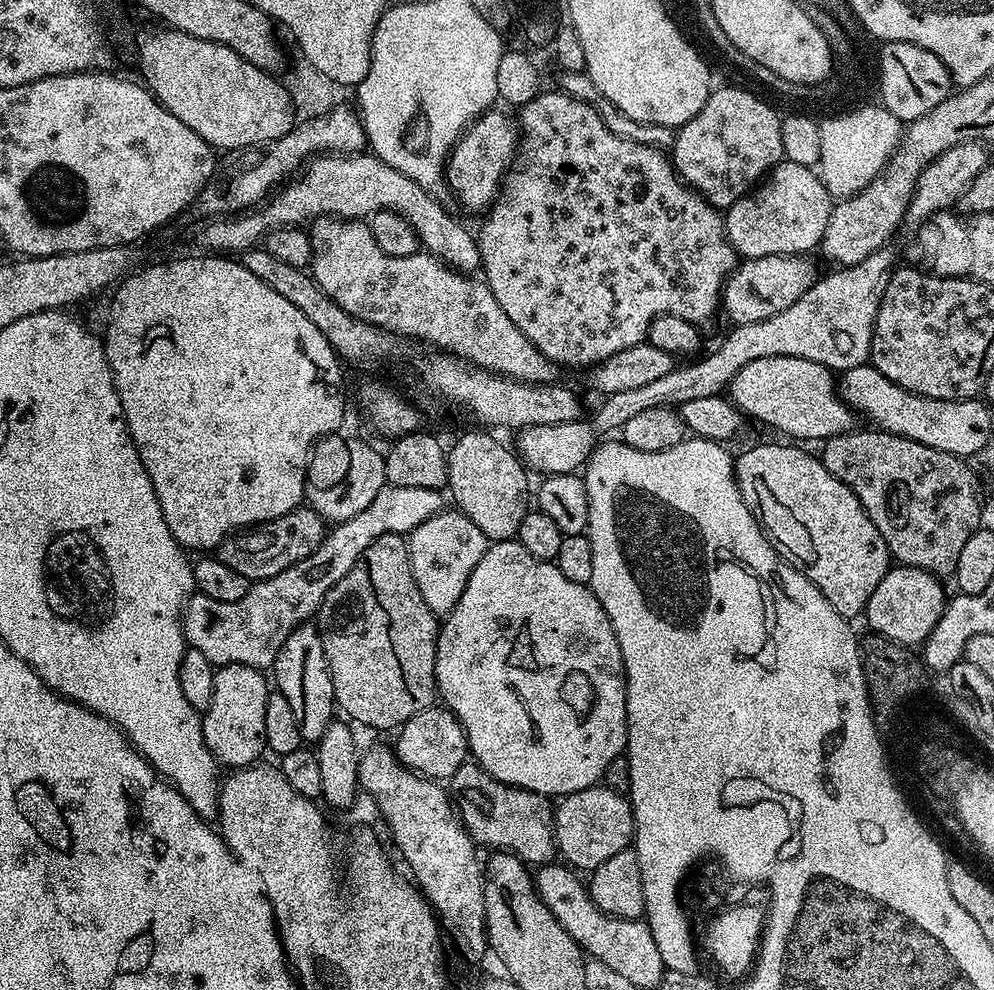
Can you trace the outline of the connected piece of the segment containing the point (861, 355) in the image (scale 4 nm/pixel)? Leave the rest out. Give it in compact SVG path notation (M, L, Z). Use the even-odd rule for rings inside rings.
M890 244L884 245L852 267L834 270L836 272L824 278L819 277L792 306L771 318L763 319L761 323L744 323L731 327L722 345L707 358L694 362L691 366L677 365L665 377L658 378L647 386L605 397L604 406L598 410L597 428L604 432L611 425L612 429L619 430L627 419L637 415L639 411L679 406L690 400L721 395L742 367L758 358L804 357L807 361L826 365L833 372L843 372L867 363L871 357L877 310L898 262L898 254L892 247Z

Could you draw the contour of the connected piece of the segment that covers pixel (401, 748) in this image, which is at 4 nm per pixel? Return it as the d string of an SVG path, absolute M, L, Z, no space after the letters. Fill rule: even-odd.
M433 706L414 714L406 723L400 725L395 736L396 759L419 776L426 776L437 782L451 780L458 766L465 764L470 756L464 727L454 713L443 706Z

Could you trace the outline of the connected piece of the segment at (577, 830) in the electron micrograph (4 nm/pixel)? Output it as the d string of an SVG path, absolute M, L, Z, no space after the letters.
M593 786L581 792L572 792L555 801L552 825L556 831L556 850L573 869L596 869L600 863L611 858L633 843L636 827L633 822L634 808L627 795L615 792L605 786Z

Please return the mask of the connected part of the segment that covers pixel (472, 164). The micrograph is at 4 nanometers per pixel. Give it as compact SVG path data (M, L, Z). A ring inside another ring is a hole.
M489 110L476 117L456 141L446 161L446 184L452 187L452 192L460 199L461 206L472 212L483 213L492 207L513 167L516 144L518 148L522 140L517 121L513 117L511 120L504 112L496 111Z

